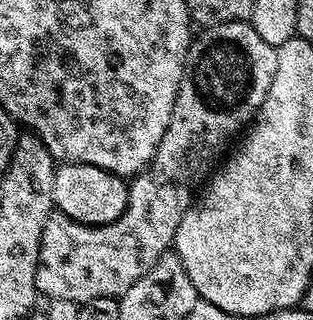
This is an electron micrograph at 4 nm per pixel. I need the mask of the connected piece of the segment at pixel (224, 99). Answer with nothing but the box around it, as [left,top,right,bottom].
[35,21,277,303]

